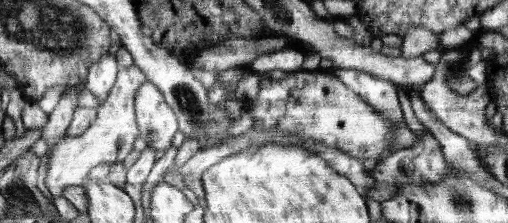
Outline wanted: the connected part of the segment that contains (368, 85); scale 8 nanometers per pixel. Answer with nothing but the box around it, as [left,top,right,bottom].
[330,67,405,123]

